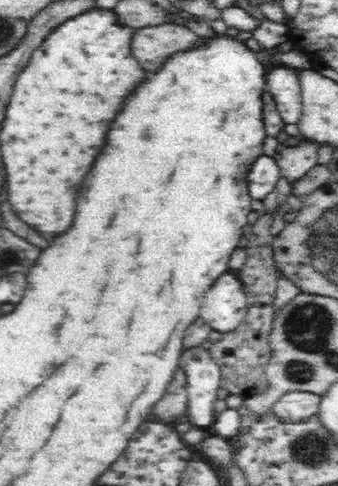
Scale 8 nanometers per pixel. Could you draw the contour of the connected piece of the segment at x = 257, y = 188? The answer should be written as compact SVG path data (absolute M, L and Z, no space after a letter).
M267 155L258 157L251 165L247 178L251 197L254 200L264 201L273 192L280 178L282 173L276 160Z

